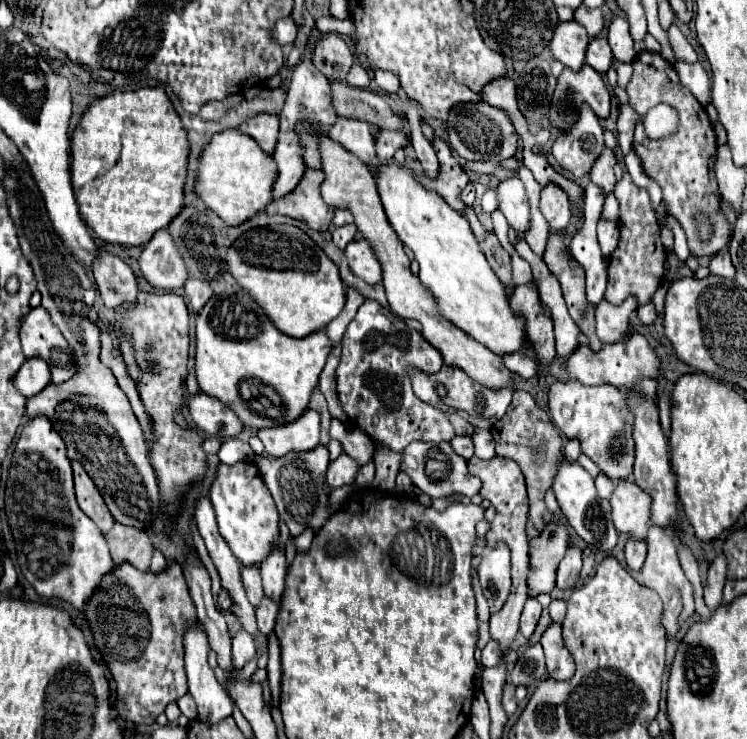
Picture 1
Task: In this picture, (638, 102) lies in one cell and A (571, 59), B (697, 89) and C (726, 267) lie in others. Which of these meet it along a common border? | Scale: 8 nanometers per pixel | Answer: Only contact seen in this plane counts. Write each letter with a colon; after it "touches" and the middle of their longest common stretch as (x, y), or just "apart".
A: apart
B: touches (686, 87)
C: touches (717, 252)

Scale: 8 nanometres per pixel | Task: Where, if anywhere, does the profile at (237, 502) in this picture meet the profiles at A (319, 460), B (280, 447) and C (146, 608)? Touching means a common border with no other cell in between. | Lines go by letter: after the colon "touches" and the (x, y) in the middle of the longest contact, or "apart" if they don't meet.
A: touches (267, 487)
B: apart
C: apart

